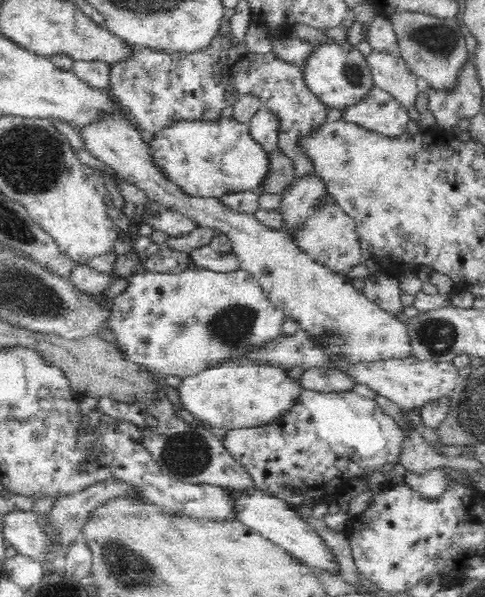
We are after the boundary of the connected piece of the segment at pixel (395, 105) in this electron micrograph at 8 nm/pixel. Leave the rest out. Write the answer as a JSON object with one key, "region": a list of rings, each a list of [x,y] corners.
{"region":[[[377,86],[371,89],[370,95],[354,106],[345,108],[342,113],[341,119],[389,137],[405,133],[409,125],[407,107]]]}

